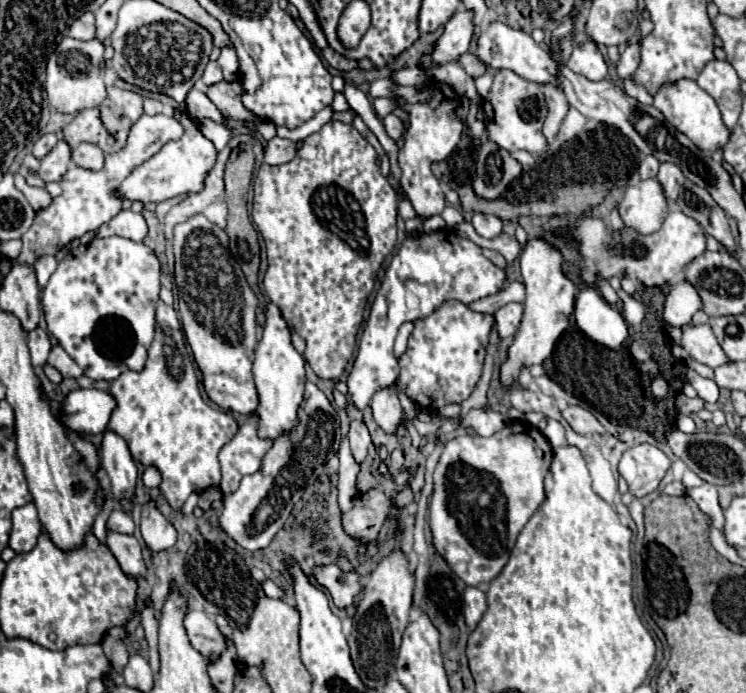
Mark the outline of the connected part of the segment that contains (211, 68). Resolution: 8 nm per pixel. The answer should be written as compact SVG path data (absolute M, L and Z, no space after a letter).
M208 62L206 70L204 70L202 80L204 80L204 84L207 86L216 84L216 82L222 82L222 80L224 80L222 76L222 68L218 66L218 62Z

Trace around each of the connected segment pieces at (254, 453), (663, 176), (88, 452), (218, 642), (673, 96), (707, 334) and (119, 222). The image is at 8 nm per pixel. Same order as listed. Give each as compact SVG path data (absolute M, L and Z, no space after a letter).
M258 416L242 424L236 436L220 450L220 464L222 464L220 490L224 494L234 492L242 476L258 472L264 454L272 448L272 440L258 438L256 430L258 430Z
M660 162L660 172L658 172L656 178L662 184L668 200L678 198L678 190L680 190L680 186L686 180L684 174L682 174L682 170L676 164L670 164L670 162Z
M66 430L66 434L70 436L70 440L72 440L72 444L76 446L76 450L84 456L84 460L86 460L86 464L88 464L88 468L92 470L92 472L96 472L98 470L98 464L100 464L100 456L98 456L98 452L96 452L96 448L88 442L88 440L84 440L78 432L72 432L72 430Z
M190 610L186 614L184 620L188 638L192 642L192 646L206 656L208 660L216 660L224 650L226 650L226 636L220 632L218 624L214 622L214 618L206 612L198 612L198 610Z
M680 80L676 84L662 86L654 96L654 106L666 116L666 120L670 120L670 124L678 132L686 134L704 152L716 152L718 148L724 148L730 138L730 130L722 122L722 116L714 98L706 94L694 80Z
M686 324L682 330L684 330L682 348L692 358L696 358L698 362L702 362L710 368L716 368L716 366L730 362L730 358L724 354L722 346L718 344L718 340L708 324L700 324L700 326Z
M122 210L118 216L114 216L110 222L102 224L96 230L96 238L106 238L106 236L122 236L134 242L142 242L144 236L148 234L148 226L142 214L136 214L132 210Z

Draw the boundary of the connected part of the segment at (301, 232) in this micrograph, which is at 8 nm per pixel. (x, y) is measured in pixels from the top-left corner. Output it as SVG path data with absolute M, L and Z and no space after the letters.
M330 120L318 132L310 134L304 140L304 146L298 150L296 158L290 164L284 164L284 166L262 164L260 172L258 172L258 178L254 182L252 220L258 226L264 242L266 242L266 256L268 256L268 270L264 274L264 290L270 296L270 300L280 308L288 328L292 332L300 334L306 340L304 358L310 364L310 368L316 372L316 376L320 376L324 380L338 380L340 374L344 372L344 366L352 358L352 352L354 352L354 346L356 346L356 334L358 334L360 324L364 320L364 308L366 308L368 296L374 290L374 282L376 282L376 276L382 268L382 262L386 260L386 256L396 246L396 206L398 206L398 198L396 198L396 192L392 190L392 186L388 184L388 180L382 176L376 158L378 158L376 150L360 136L360 132L354 126L338 122L338 120Z

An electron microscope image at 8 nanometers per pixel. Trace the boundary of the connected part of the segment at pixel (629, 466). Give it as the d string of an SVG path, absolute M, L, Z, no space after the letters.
M640 444L624 452L618 472L626 480L632 496L642 498L654 492L670 468L670 458L652 444Z

